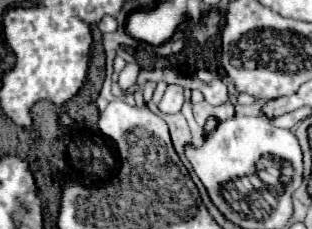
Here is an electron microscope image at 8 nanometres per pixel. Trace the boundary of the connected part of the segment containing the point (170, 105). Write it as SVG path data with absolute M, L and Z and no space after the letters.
M169 85L165 97L159 103L159 110L165 114L174 114L181 110L185 102L184 89L179 85Z

